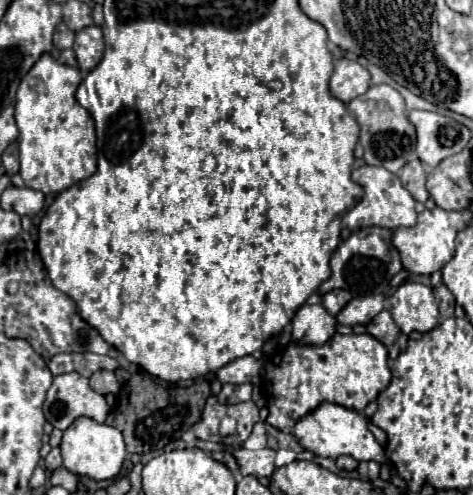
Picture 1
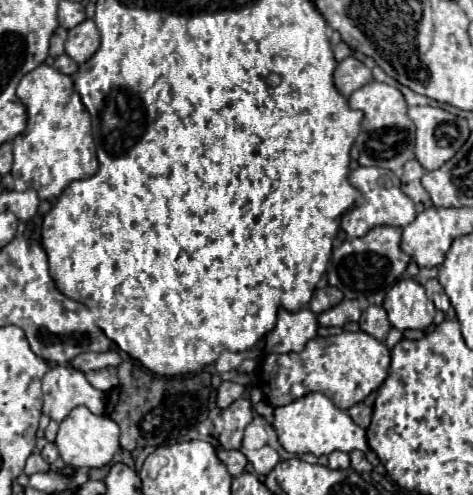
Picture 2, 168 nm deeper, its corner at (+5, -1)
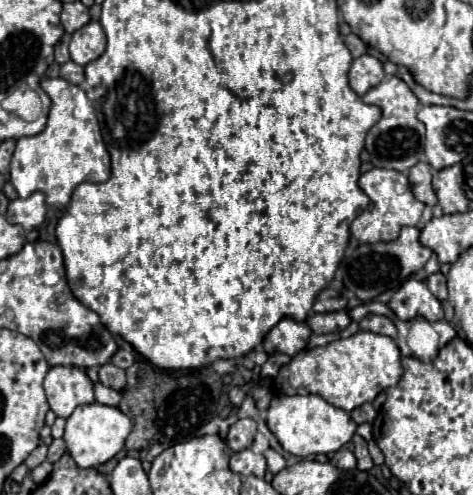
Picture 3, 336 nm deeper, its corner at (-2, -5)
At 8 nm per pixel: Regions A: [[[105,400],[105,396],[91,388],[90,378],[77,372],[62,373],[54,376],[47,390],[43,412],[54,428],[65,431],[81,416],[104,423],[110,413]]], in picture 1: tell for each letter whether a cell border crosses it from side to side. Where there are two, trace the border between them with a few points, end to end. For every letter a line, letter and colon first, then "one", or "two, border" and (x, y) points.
A: one

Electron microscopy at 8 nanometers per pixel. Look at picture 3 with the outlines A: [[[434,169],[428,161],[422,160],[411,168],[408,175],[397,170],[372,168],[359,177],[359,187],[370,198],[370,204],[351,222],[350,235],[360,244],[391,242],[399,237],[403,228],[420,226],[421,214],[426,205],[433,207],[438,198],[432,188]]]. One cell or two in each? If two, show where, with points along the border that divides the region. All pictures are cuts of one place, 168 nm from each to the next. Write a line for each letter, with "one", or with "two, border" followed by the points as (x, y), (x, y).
A: two, border (408, 175), (407, 179), (412, 193), (425, 205)

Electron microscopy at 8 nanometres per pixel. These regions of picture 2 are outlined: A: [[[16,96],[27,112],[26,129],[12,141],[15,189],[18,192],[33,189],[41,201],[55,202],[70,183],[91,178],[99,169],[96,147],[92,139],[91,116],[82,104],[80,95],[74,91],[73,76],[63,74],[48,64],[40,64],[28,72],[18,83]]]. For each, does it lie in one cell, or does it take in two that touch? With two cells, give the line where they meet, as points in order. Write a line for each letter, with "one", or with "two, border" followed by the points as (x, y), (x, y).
A: one

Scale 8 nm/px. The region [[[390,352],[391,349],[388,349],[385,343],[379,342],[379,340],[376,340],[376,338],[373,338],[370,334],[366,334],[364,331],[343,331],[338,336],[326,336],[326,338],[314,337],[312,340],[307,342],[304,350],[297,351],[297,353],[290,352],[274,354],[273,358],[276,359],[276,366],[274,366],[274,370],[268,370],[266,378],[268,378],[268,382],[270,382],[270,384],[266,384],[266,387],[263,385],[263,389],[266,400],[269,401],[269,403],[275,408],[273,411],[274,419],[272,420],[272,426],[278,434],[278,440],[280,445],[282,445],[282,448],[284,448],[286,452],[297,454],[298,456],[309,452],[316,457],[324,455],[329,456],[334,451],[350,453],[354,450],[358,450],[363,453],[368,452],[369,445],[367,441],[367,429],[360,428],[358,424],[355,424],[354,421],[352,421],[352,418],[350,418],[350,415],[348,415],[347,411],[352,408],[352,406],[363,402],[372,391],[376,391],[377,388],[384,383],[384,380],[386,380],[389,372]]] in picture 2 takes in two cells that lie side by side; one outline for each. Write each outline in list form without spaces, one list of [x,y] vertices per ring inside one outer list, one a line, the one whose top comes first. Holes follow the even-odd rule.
[[[364,331],[314,337],[297,353],[274,354],[276,366],[266,374],[270,384],[263,385],[266,400],[276,409],[312,392],[321,392],[340,410],[348,411],[384,383],[389,372],[390,352],[385,343]]]
[[[312,392],[291,404],[276,408],[273,412],[272,426],[286,452],[298,456],[309,452],[320,457],[329,456],[334,451],[350,453],[358,450],[365,453],[369,450],[367,429],[355,424],[347,411],[340,410],[321,392]]]

